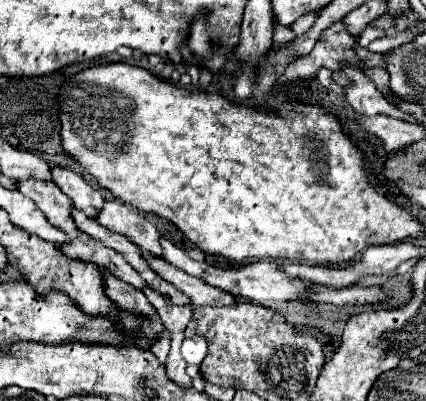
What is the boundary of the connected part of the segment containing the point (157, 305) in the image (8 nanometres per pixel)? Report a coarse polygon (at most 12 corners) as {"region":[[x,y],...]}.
{"region":[[153,288],[143,294],[173,332],[171,348],[179,348],[193,306],[167,304]]}

